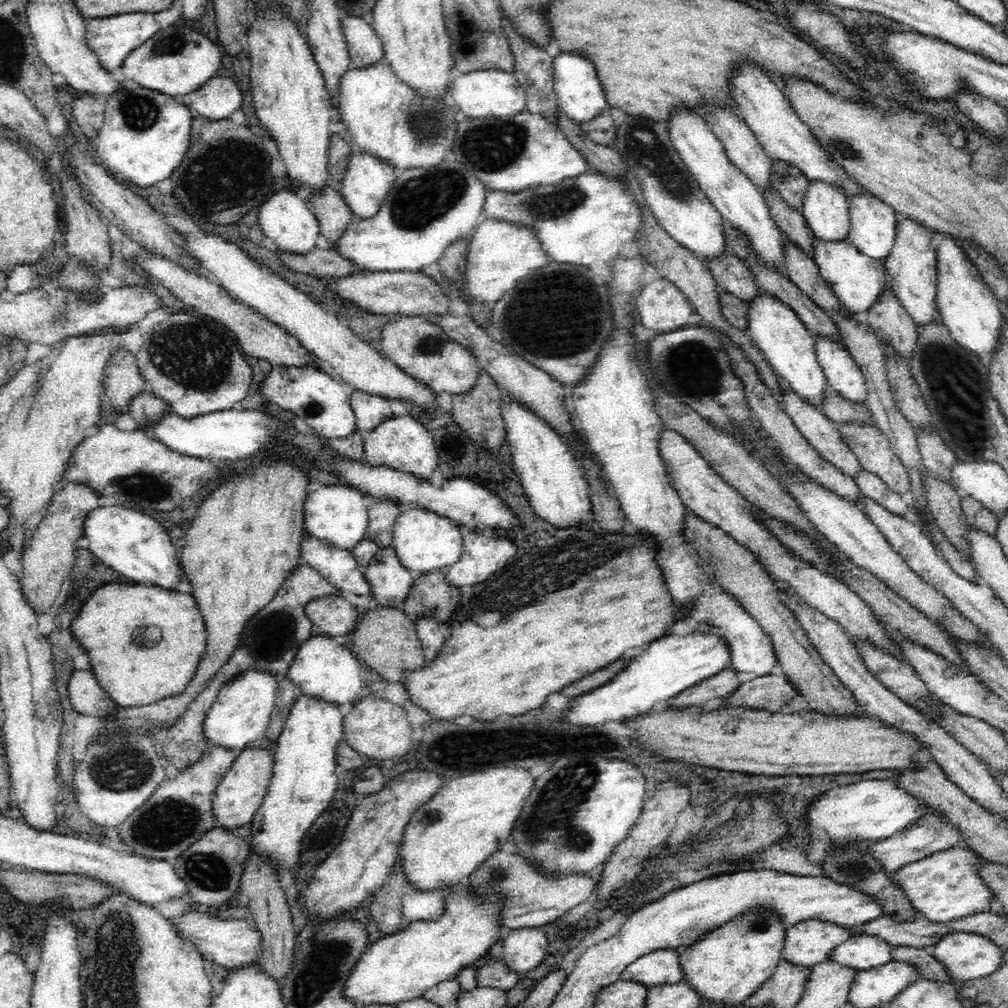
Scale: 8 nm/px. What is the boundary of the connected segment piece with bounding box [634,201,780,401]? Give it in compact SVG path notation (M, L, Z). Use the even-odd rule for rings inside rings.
M643 201L638 202L639 210L639 224L638 232L635 233L634 240L638 245L640 255L645 258L646 262L652 264L660 273L662 279L672 282L688 300L688 303L696 309L696 313L700 315L701 320L705 321L705 324L717 326L732 339L737 338L738 342L741 342L742 349L746 350L749 354L749 359L753 360L754 364L757 364L758 372L761 373L762 380L769 385L773 395L780 399L780 383L778 378L780 377L774 370L767 366L765 356L758 351L752 344L751 339L747 333L734 328L719 311L719 301L716 296L718 292L716 282L712 274L708 271L706 265L694 251L682 246L679 242L676 242L658 222L656 216L652 214L652 211L644 204Z

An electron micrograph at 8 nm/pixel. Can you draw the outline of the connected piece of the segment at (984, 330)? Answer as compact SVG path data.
M941 232L942 240L938 244L935 305L941 321L960 347L970 350L978 356L992 355L999 346L999 325L1003 314L998 300L984 283L978 268L961 247L960 240L949 232Z

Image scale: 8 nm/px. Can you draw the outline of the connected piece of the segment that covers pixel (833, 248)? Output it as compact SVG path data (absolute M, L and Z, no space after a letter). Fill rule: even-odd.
M814 240L815 263L819 266L819 274L830 286L840 304L852 313L867 312L878 300L880 293L886 288L885 259L874 259L862 254L847 240Z

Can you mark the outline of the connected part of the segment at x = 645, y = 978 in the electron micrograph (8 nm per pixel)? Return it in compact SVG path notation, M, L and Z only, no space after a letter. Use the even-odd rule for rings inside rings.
M656 948L643 953L634 962L630 962L622 971L621 977L641 980L646 986L654 984L674 984L682 980L684 968L681 967L682 948Z

